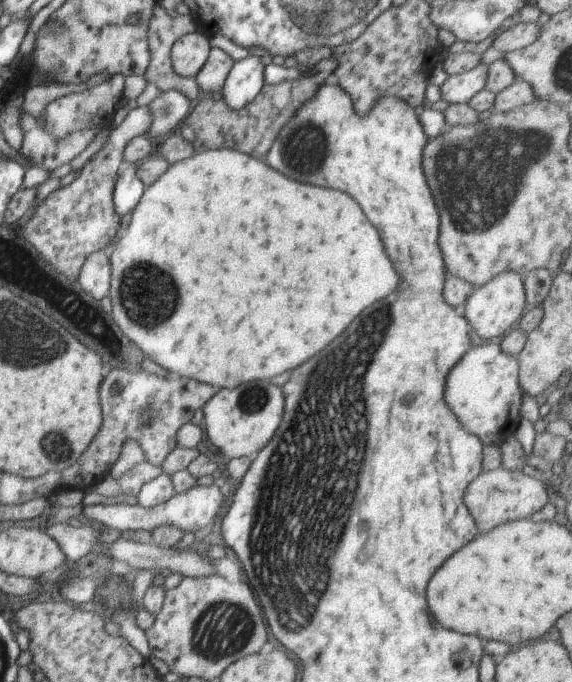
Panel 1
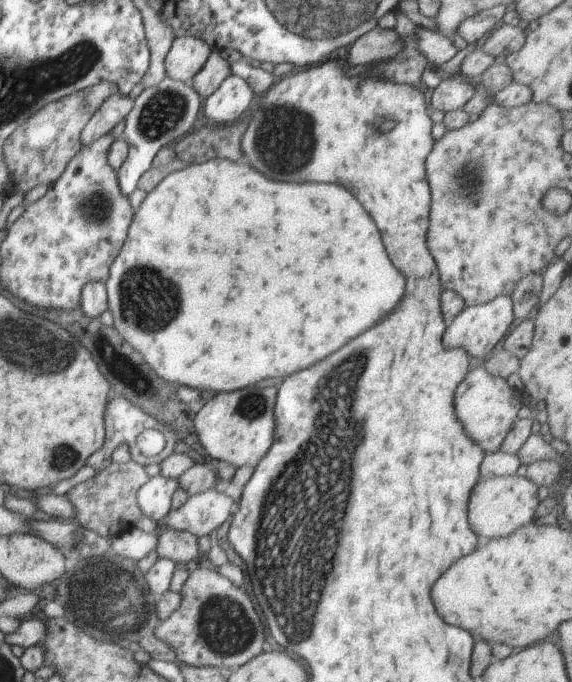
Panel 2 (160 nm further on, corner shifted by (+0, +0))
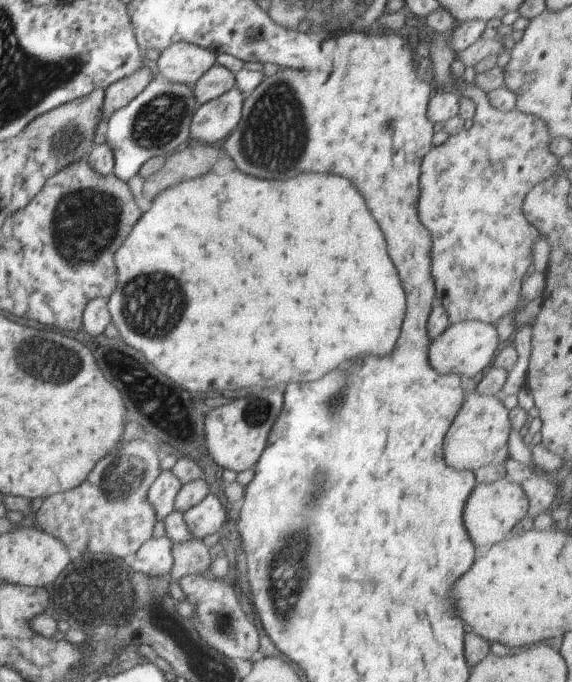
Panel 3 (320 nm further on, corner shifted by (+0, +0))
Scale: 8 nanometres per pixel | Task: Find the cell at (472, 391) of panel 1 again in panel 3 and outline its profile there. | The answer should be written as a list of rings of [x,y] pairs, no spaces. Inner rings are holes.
[[[476,388],[466,391],[465,401],[446,434],[444,458],[446,464],[458,472],[476,472],[484,467],[502,465],[509,457],[508,434],[510,434],[510,410],[500,404],[501,395],[481,395]]]

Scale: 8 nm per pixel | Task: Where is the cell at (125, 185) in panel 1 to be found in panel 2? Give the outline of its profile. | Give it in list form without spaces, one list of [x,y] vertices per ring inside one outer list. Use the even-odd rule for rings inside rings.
[[[168,76],[156,86],[143,90],[136,98],[132,110],[126,115],[126,123],[120,137],[129,149],[125,161],[117,170],[117,179],[120,190],[127,197],[136,190],[140,177],[152,166],[152,160],[158,151],[162,147],[175,145],[192,131],[202,106],[201,99],[190,82],[178,82]]]

